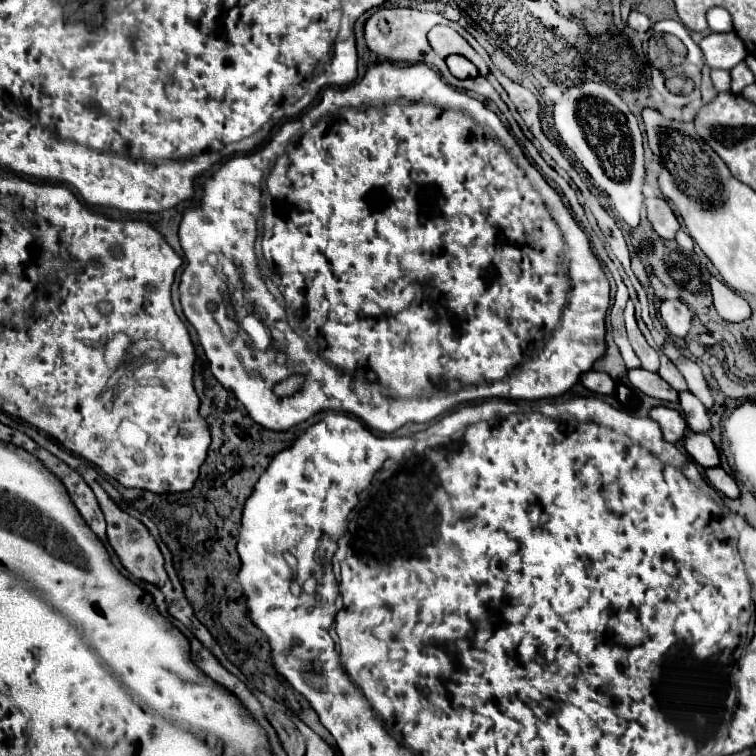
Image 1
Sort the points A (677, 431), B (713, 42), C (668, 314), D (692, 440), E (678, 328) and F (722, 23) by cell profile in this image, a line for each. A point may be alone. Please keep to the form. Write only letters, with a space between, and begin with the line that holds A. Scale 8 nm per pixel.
A
B
C E
D
F

